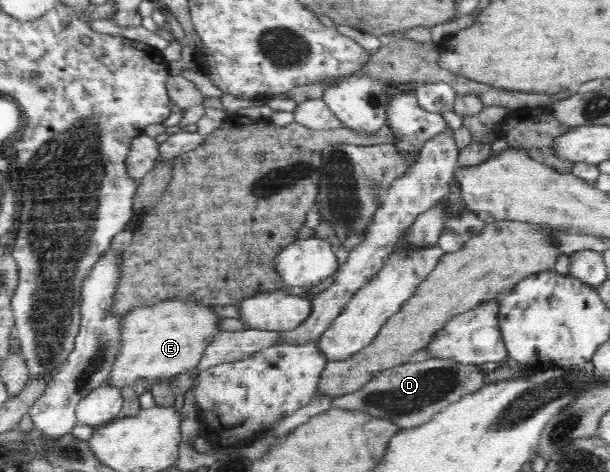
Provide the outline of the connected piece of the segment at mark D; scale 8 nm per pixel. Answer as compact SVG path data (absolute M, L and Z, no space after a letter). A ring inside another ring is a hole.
M447 358L412 360L383 371L361 390L333 401L332 406L344 410L358 410L383 420L392 420L400 428L415 428L429 422L440 410L456 403L464 396L485 386L487 373L478 366L461 364Z

